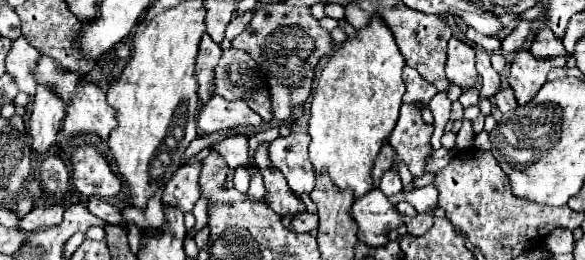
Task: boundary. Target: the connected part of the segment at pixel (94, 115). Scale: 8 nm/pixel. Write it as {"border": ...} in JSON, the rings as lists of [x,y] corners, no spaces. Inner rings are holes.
{"border":[[[42,55],[42,59],[38,61],[38,67],[34,69],[36,73],[36,81],[44,83],[44,85],[52,85],[56,91],[60,91],[58,95],[66,101],[70,101],[70,105],[66,107],[66,117],[62,123],[62,131],[66,137],[74,137],[74,135],[96,135],[102,143],[106,143],[110,137],[110,133],[118,127],[118,119],[116,119],[116,111],[114,107],[108,105],[106,101],[106,93],[102,89],[98,89],[92,83],[84,83],[78,75],[74,73],[62,73],[58,61]]]}

